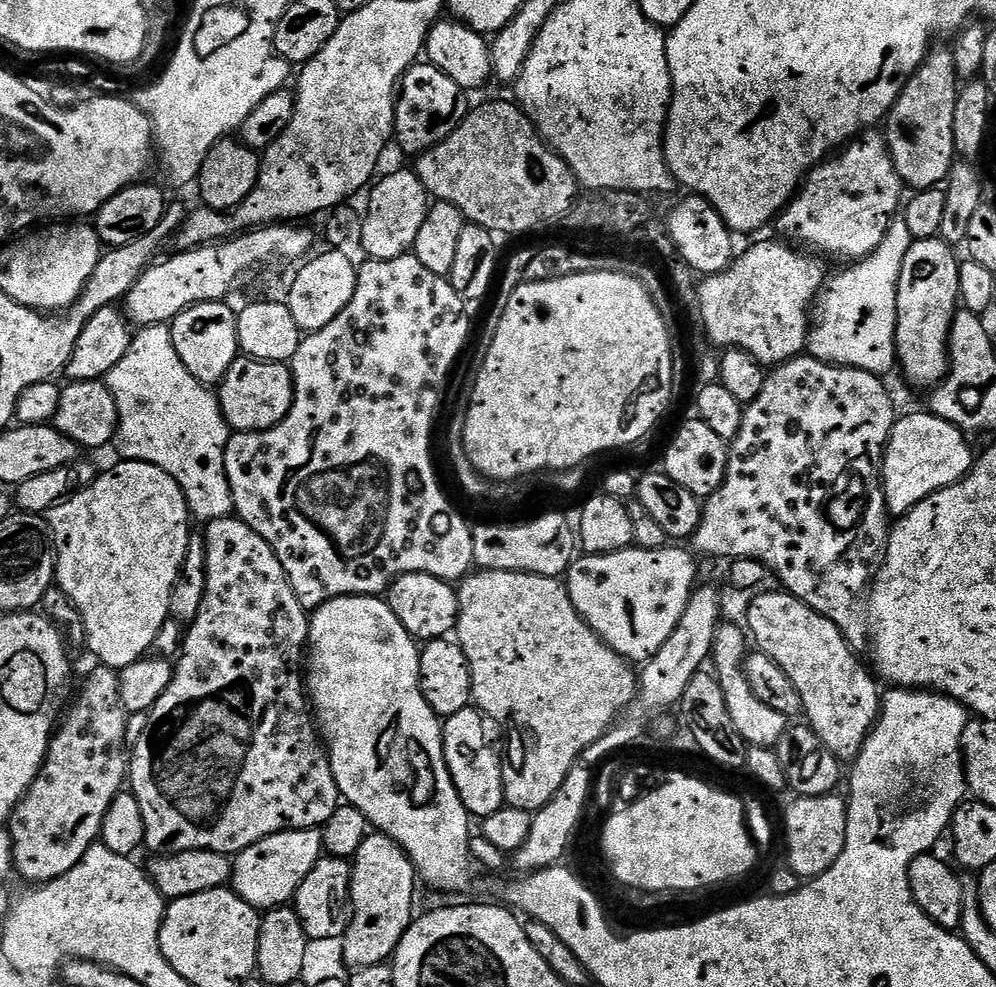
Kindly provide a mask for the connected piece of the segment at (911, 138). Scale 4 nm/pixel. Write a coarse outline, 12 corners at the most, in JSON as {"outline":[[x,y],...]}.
{"outline":[[929,51],[886,117],[909,189],[952,174],[958,77]]}

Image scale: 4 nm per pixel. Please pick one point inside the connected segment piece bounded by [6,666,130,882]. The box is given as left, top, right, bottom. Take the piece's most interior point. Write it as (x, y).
(59, 817)

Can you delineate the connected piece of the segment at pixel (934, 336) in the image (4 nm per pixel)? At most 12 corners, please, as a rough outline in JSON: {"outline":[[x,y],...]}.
{"outline":[[913,240],[898,278],[896,359],[916,388],[948,374],[960,260]]}

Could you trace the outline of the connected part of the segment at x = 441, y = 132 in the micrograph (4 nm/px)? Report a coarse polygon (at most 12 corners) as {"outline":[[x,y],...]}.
{"outline":[[413,63],[398,85],[395,143],[415,158],[450,138],[465,89]]}

